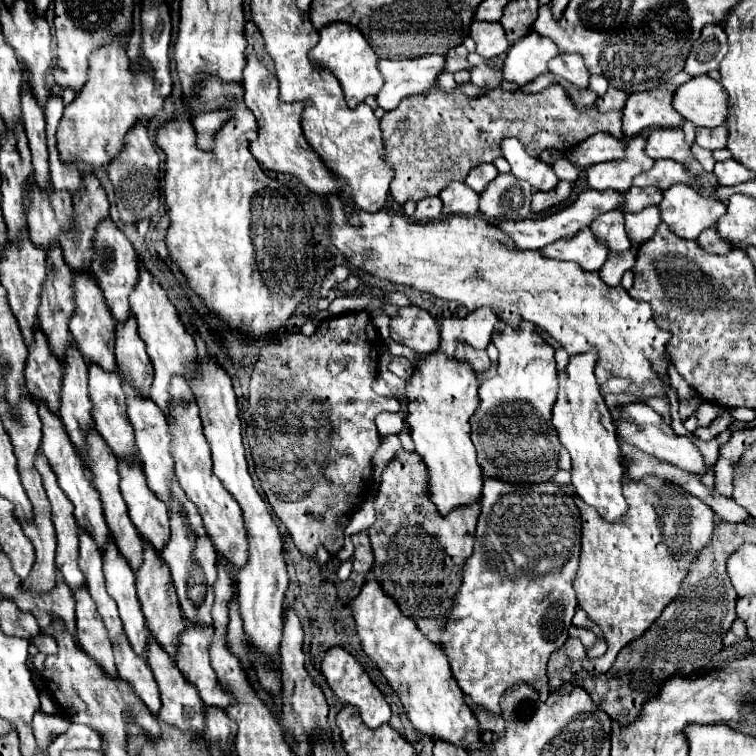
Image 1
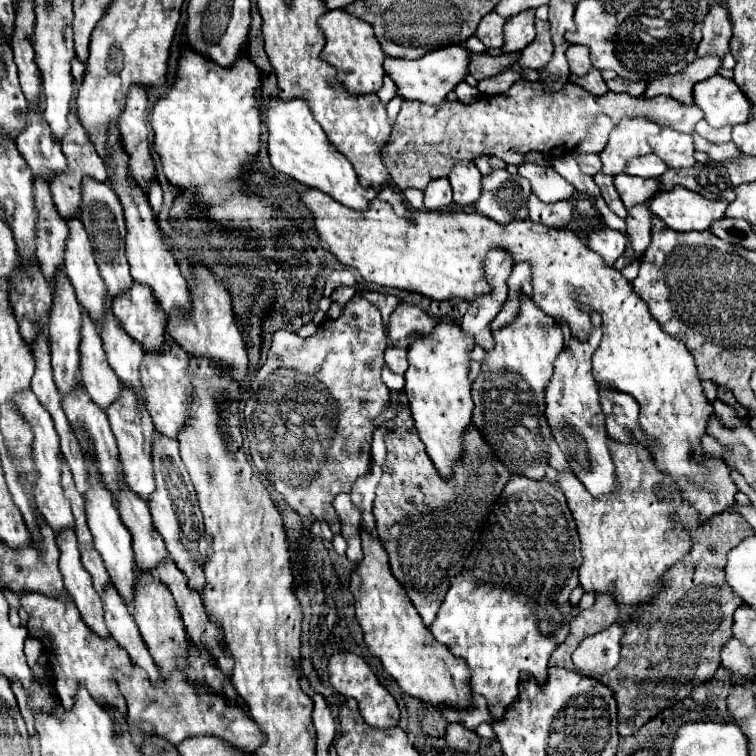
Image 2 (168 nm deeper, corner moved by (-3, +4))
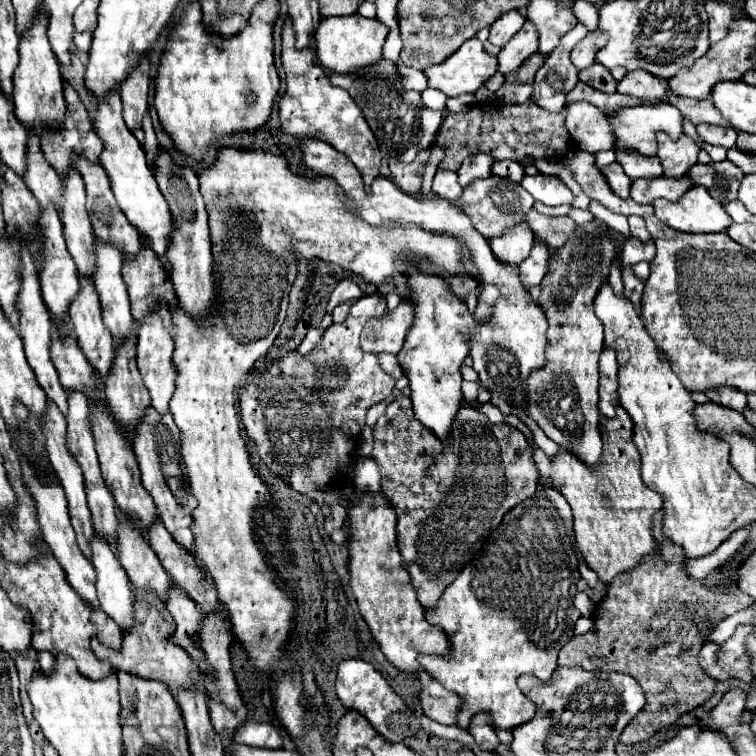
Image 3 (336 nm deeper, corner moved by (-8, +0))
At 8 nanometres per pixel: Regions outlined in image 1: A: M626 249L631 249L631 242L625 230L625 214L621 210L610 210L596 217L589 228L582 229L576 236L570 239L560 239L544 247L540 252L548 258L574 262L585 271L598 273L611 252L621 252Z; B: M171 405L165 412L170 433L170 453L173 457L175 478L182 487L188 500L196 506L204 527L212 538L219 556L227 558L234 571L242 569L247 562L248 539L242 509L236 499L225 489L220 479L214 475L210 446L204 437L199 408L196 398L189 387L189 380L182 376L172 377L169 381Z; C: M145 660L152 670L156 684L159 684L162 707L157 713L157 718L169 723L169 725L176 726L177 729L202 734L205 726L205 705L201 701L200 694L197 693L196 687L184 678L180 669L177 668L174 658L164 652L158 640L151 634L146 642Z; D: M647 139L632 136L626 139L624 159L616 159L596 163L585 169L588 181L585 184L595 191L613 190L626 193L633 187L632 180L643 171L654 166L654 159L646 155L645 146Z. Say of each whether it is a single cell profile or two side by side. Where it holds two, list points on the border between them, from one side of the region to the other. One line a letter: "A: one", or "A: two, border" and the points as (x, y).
A: two, border (589, 227), (600, 240), (607, 244), (611, 251)
B: one
C: one
D: one

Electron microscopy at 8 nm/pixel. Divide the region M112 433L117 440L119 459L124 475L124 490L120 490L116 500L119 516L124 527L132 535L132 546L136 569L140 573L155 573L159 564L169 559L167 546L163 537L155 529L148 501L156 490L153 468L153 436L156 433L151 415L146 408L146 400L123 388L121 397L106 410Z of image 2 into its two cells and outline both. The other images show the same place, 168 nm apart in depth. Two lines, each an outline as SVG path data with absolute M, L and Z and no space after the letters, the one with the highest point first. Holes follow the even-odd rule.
M123 388L121 397L106 410L112 433L117 440L119 459L124 475L124 488L133 491L143 501L151 501L151 495L156 490L156 480L153 468L153 436L156 433L151 415L146 408L146 400L135 395L129 389Z
M120 490L117 498L119 516L132 535L136 569L140 573L155 573L159 564L169 559L163 537L155 529L149 504L131 490Z

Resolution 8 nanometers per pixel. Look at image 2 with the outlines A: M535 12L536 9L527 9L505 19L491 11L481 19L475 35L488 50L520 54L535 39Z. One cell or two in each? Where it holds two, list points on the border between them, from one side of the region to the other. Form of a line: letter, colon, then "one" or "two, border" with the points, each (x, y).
A: two, border (506, 19), (503, 26), (502, 49)

